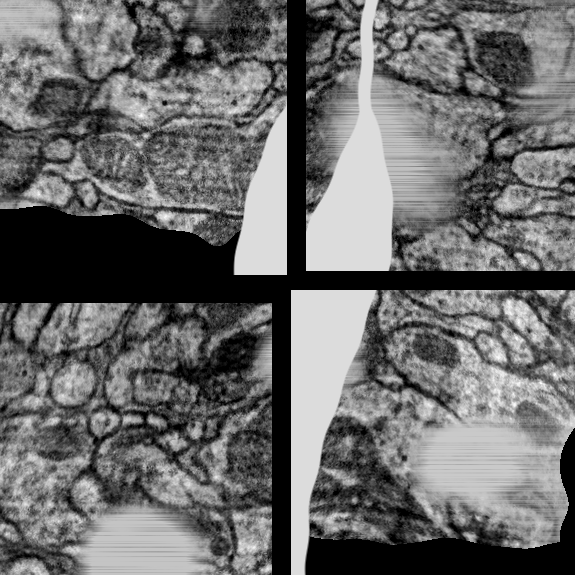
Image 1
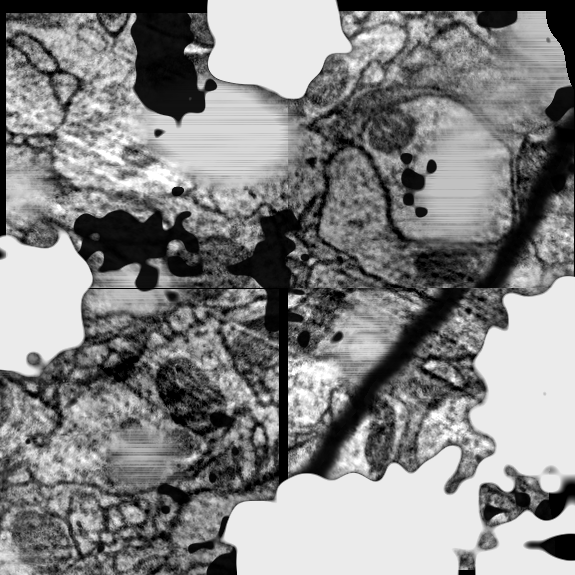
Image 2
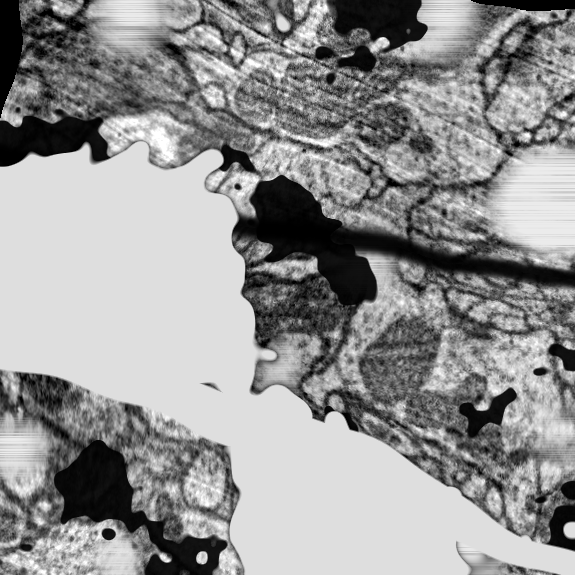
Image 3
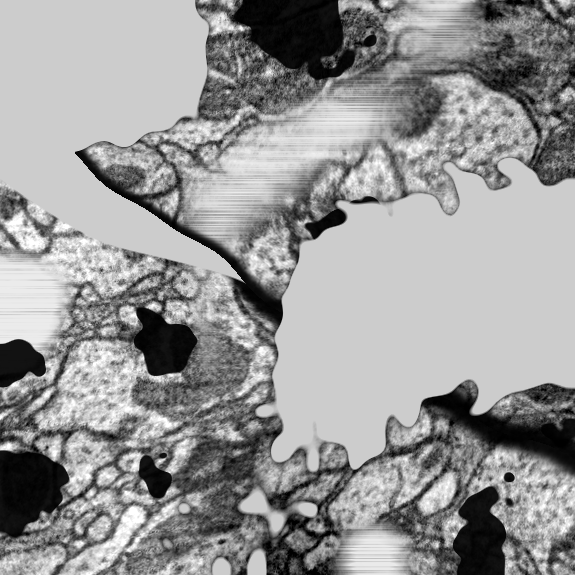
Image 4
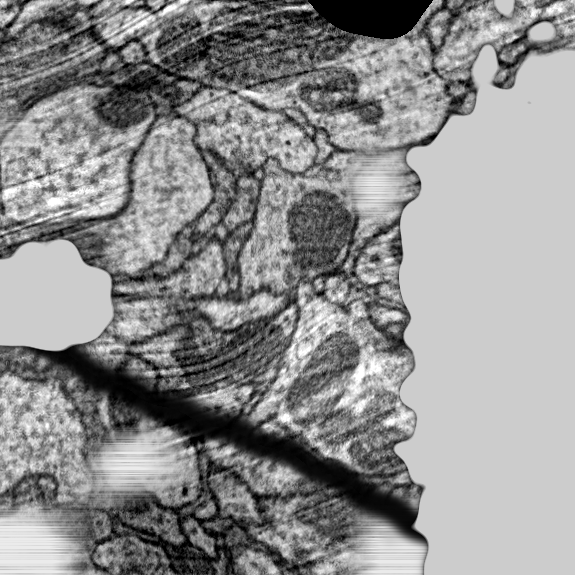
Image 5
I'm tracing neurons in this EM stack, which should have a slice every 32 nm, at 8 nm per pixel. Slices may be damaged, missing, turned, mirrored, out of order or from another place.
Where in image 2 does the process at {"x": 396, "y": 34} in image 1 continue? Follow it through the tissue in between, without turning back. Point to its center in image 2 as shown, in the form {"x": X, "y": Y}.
{"x": 116, "y": 522}

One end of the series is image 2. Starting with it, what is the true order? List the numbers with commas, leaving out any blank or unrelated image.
2, 5, 3, 4, 1

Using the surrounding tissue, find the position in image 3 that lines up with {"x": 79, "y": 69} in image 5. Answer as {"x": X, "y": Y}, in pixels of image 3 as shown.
{"x": 160, "y": 92}

